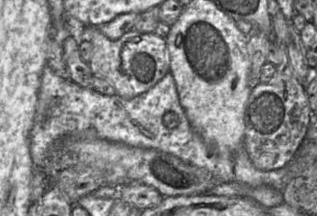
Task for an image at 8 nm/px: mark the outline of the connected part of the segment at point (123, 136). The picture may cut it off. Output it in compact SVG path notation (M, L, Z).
M48 65L42 72L34 124L30 133L30 153L34 170L56 177L58 172L48 158L54 141L63 136L84 136L133 147L156 149L185 163L207 170L219 183L237 181L251 187L267 186L283 192L295 178L288 167L273 171L257 170L243 147L233 157L221 157L192 128L182 108L173 75L168 72L151 89L131 99L104 95L92 87L82 87L69 77L55 73Z

